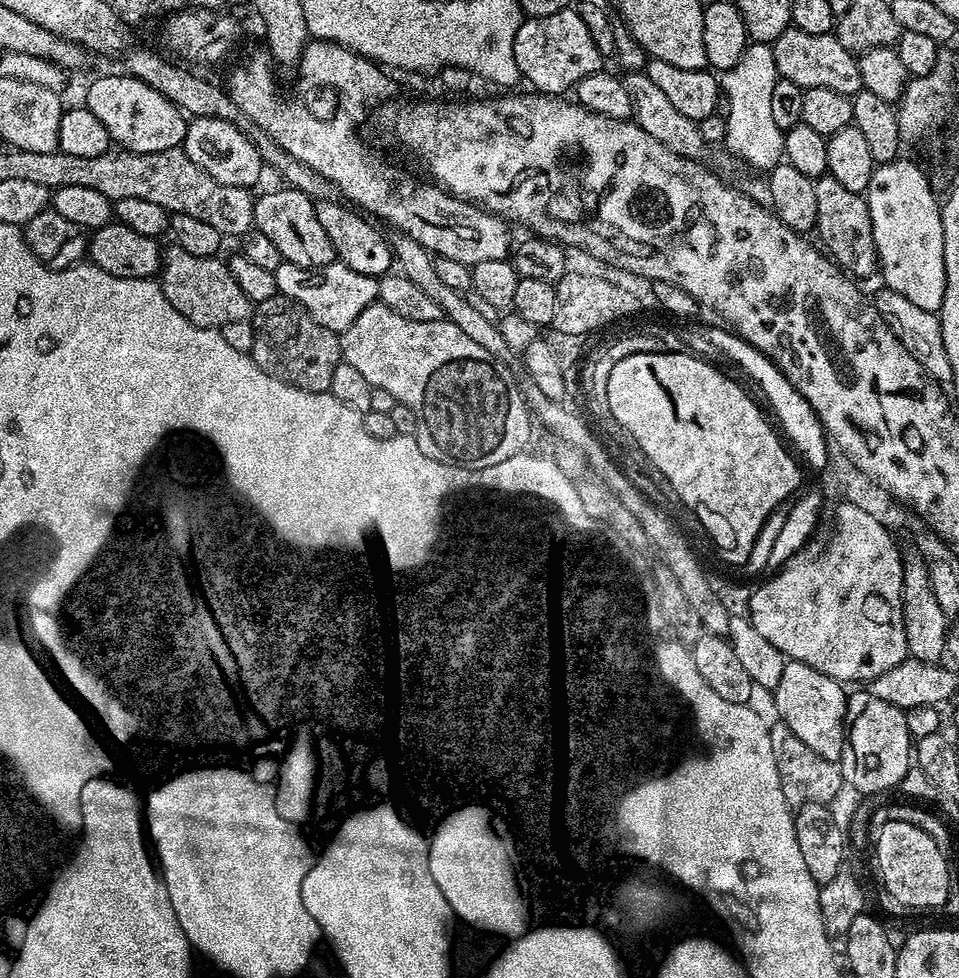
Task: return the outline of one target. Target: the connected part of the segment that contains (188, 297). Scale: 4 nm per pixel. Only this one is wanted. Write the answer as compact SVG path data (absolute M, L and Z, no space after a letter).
M172 246L169 252L167 249L163 253L158 283L166 294L166 302L170 302L182 318L194 322L194 326L218 330L226 326L226 322L242 322L252 318L252 300L242 294L242 286L234 282L234 274L230 274L227 263L216 256L190 254L178 246Z

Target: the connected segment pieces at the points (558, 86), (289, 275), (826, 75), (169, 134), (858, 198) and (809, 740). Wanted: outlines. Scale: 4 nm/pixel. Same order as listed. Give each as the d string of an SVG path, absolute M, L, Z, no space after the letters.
M575 7L558 10L558 14L546 14L546 18L521 19L518 34L514 34L514 62L518 62L521 77L529 80L537 93L558 97L571 93L586 74L594 74L602 68L598 46L594 46L594 38L590 38L590 30L586 30L586 22L582 22Z
M333 262L321 268L303 268L293 264L281 264L276 268L276 290L279 295L299 304L314 318L314 322L322 322L326 330L337 334L344 332L366 306L377 303L379 279L366 274L358 274L358 270L350 270L350 266Z
M789 26L772 41L771 48L779 79L794 82L802 89L826 86L826 90L838 90L838 94L853 97L864 87L857 57L846 50L846 46L842 46L842 42L838 42L832 32L805 34L804 31Z
M100 76L88 88L88 109L106 126L113 145L130 152L157 152L183 145L189 126L185 113L158 90L146 86L136 76Z
M827 174L816 180L814 195L818 206L814 232L815 235L820 235L819 243L823 251L836 261L841 270L853 278L868 276L871 272L875 273L878 261L867 199L854 190L846 190L846 186L838 182L838 178Z
M788 660L782 670L782 678L779 679L774 689L774 708L776 704L776 712L780 715L777 717L790 730L794 730L794 734L798 734L799 740L806 742L806 746L810 746L810 750L814 750L814 754L819 754L822 758L833 762L839 761L843 757L846 747L846 717L849 693L844 692L844 688L845 685L841 681L814 670L814 666L806 666L806 662Z

